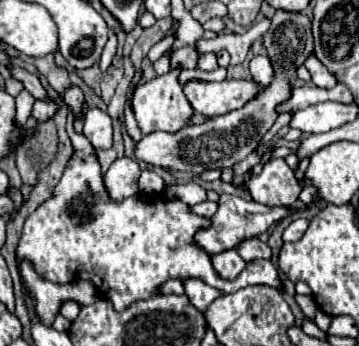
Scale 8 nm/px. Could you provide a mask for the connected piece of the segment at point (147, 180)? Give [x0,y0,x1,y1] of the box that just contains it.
[139,169,165,195]

